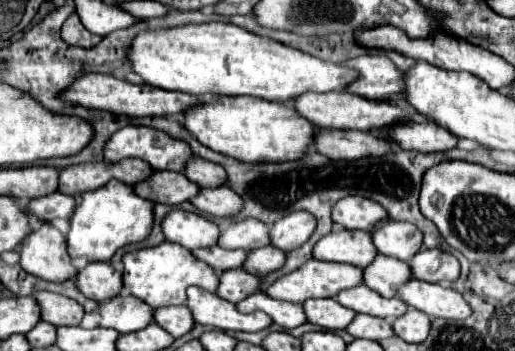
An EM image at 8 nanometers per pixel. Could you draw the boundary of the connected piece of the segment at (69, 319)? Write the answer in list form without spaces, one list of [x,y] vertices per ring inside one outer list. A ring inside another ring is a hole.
[[[37,291],[35,299],[41,305],[41,313],[43,313],[43,321],[55,325],[55,327],[63,327],[63,325],[79,325],[85,311],[83,307],[63,295],[57,293],[49,293],[49,291]]]

